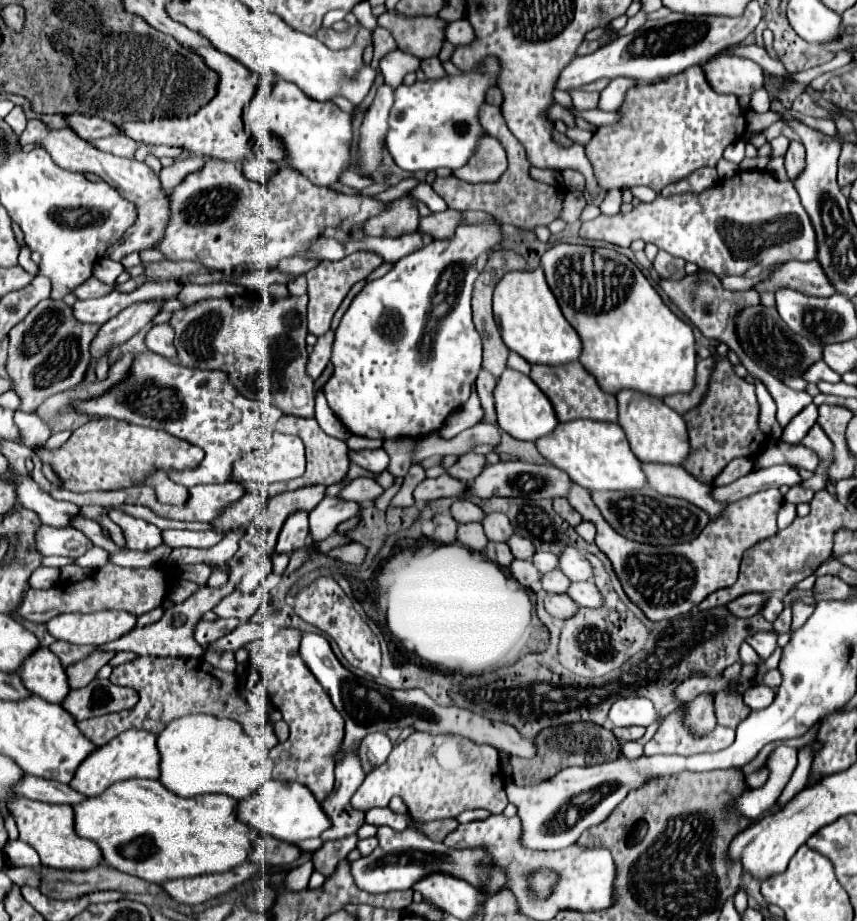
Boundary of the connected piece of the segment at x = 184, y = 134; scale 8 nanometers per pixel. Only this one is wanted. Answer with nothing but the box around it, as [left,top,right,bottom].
[119,47,257,163]

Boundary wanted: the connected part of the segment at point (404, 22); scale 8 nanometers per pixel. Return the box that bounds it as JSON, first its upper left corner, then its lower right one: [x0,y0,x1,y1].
[377,13,447,59]

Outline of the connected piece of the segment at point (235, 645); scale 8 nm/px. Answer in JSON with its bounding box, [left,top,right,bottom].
[211,619,277,651]

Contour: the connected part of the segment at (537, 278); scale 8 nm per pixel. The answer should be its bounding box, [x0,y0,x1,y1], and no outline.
[493,267,581,365]

